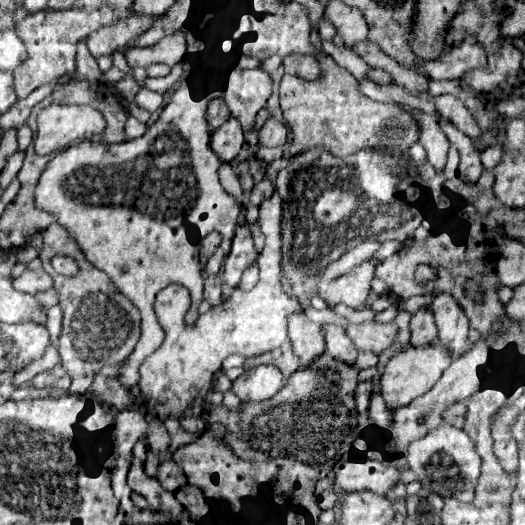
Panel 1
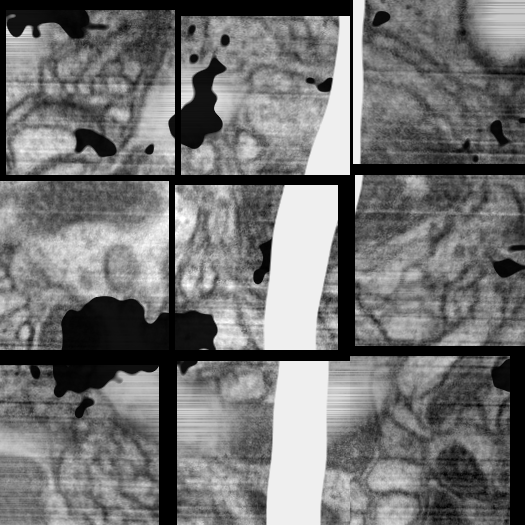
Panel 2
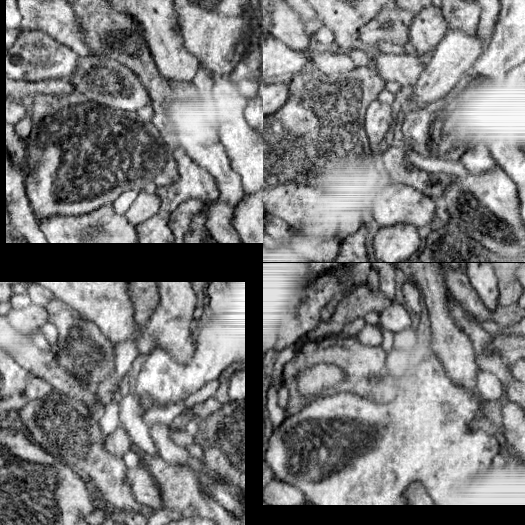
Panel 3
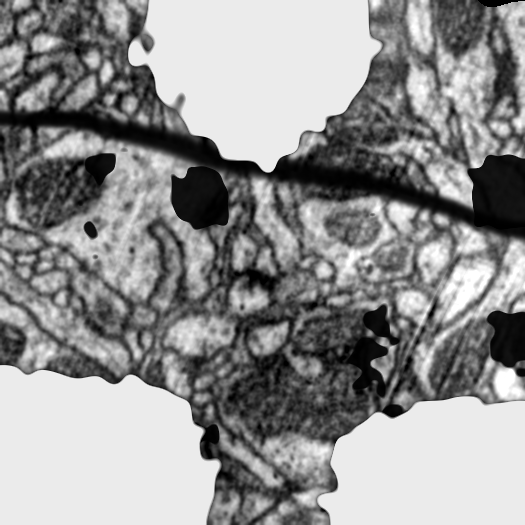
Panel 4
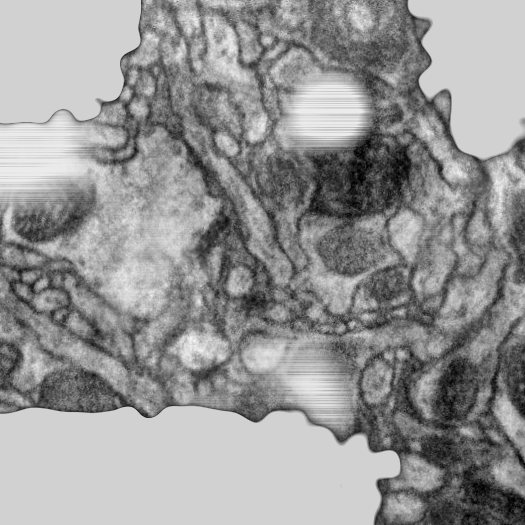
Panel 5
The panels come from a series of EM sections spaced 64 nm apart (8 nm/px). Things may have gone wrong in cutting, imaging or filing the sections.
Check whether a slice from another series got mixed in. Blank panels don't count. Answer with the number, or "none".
none

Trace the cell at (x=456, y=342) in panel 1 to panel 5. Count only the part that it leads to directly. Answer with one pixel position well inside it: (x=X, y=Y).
(x=470, y=258)

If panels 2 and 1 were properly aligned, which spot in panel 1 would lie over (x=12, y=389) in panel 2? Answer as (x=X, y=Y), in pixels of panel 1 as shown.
(x=51, y=362)

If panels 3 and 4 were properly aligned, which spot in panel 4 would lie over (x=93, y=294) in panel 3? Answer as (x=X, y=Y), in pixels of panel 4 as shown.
(x=114, y=256)

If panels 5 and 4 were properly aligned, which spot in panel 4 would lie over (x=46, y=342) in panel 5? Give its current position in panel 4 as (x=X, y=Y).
(x=49, y=323)

